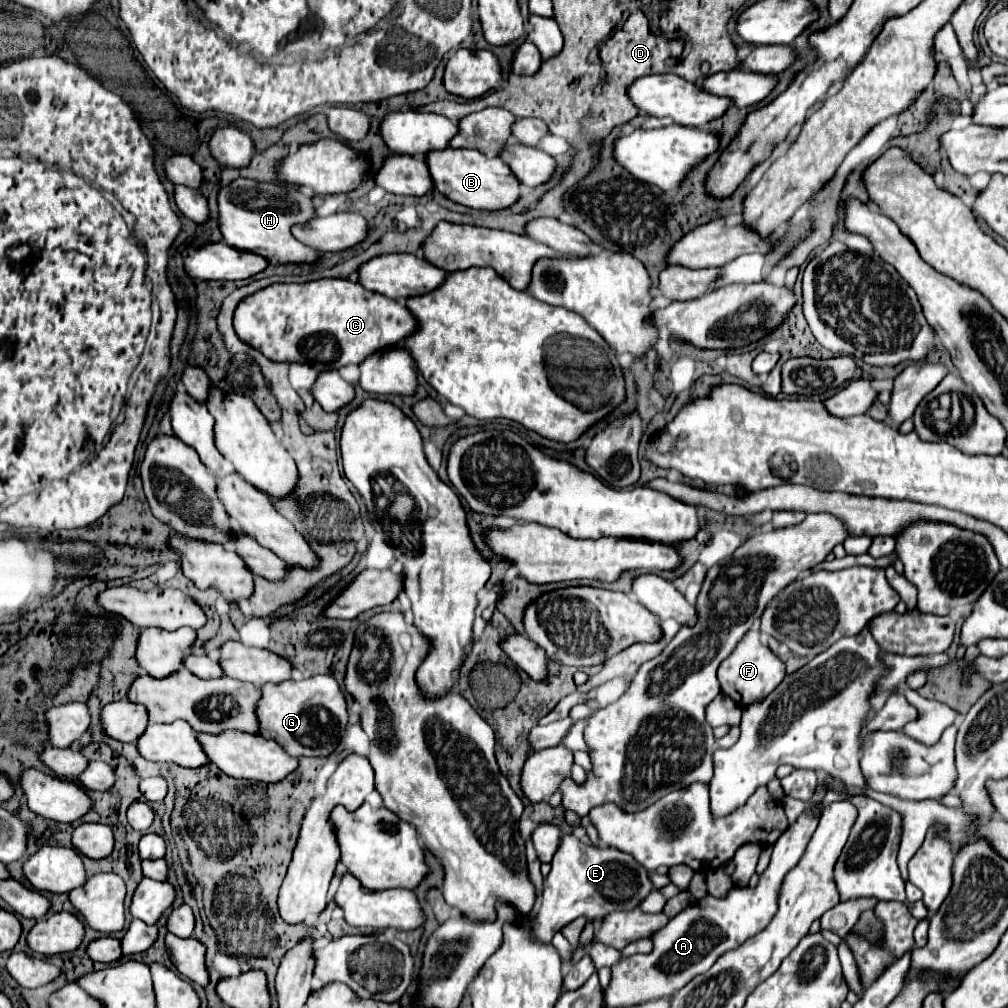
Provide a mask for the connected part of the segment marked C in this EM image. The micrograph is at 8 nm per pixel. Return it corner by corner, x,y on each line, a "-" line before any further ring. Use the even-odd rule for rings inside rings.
349,279
273,283
245,297
233,317
237,337
267,359
305,363
317,371
331,371
349,363
359,365
369,353
399,345
413,333
415,325
407,307
381,293
369,293

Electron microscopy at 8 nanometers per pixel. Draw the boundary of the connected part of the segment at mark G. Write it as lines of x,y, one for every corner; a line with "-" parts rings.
313,675
301,681
281,681
261,685
261,697
255,707
259,733
277,741
293,757
331,755
347,727
347,705
343,691
331,675

